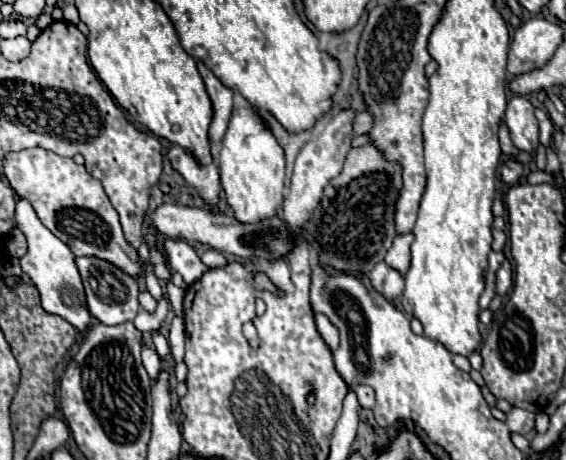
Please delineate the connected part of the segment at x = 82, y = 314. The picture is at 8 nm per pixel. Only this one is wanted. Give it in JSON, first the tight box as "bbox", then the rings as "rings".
{"bbox":[16,198,90,332],"rings":[[[18,198],[18,202],[16,202],[16,224],[20,226],[20,232],[26,236],[26,242],[28,242],[28,252],[20,258],[20,268],[22,268],[24,274],[30,276],[32,284],[38,288],[40,300],[42,300],[42,308],[46,312],[50,312],[50,314],[62,316],[74,328],[84,332],[88,328],[90,314],[88,314],[88,308],[86,308],[84,288],[82,288],[80,272],[76,268],[74,254],[70,252],[70,248],[62,240],[58,240],[40,222],[40,218],[32,210],[32,206],[28,202],[24,202],[22,198]]]}

